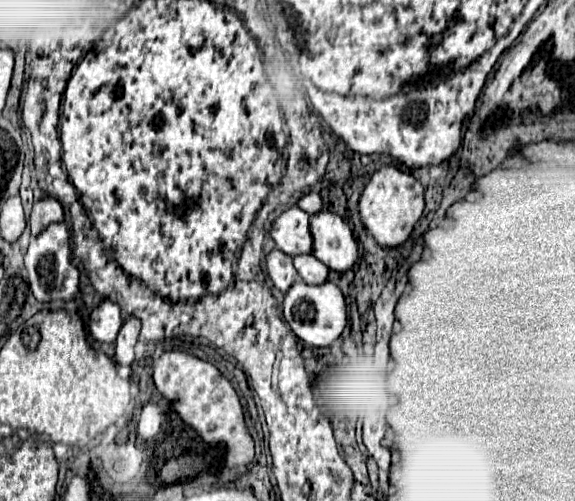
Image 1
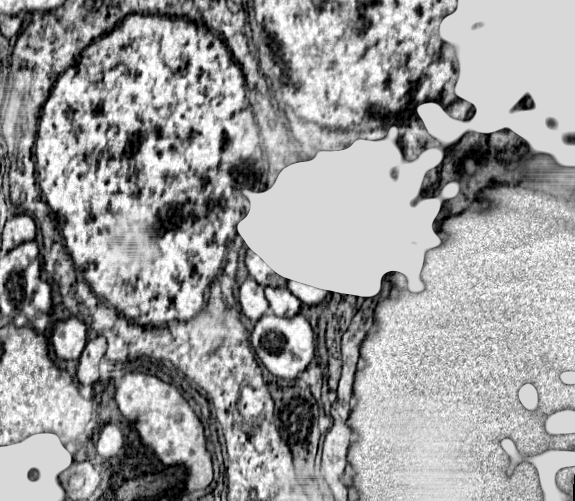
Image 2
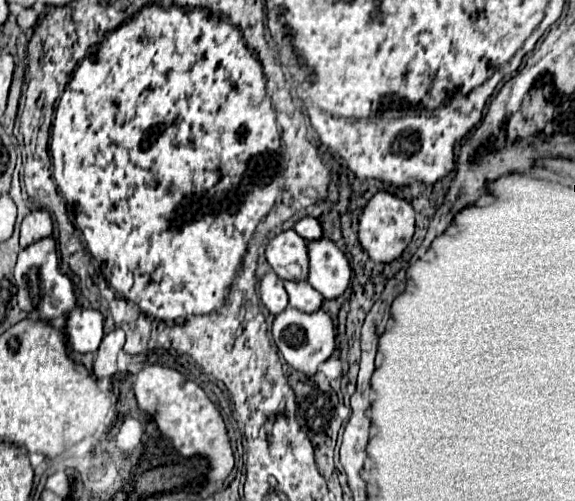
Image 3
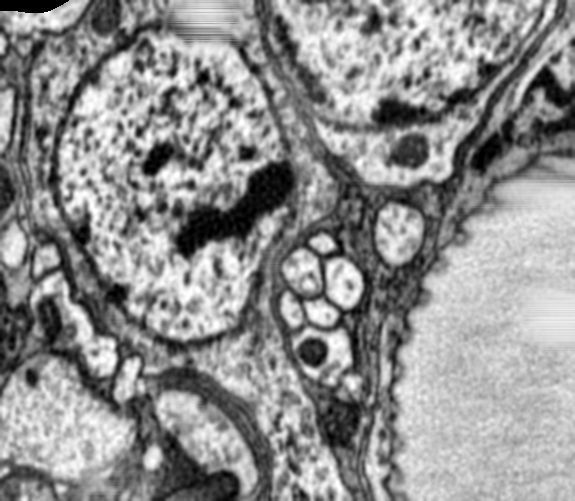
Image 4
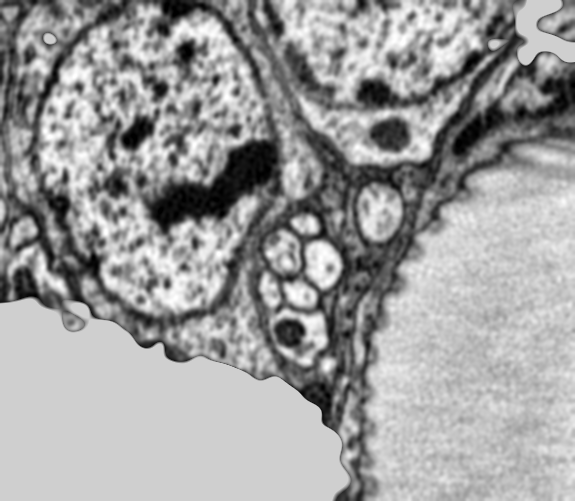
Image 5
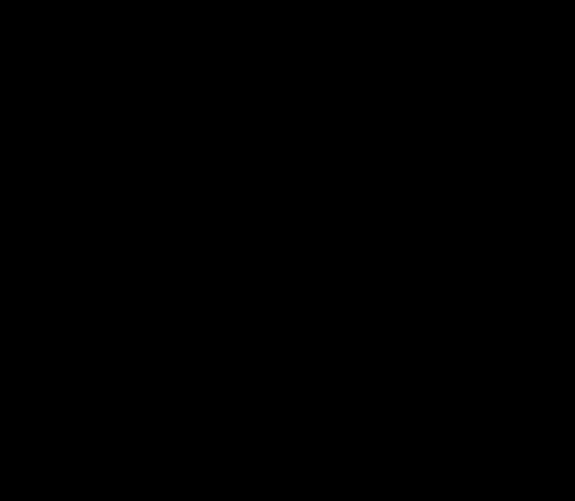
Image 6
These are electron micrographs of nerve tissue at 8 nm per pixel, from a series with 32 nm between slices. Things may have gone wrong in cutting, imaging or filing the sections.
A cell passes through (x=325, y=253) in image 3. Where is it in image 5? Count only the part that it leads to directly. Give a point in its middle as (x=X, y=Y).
(x=323, y=264)

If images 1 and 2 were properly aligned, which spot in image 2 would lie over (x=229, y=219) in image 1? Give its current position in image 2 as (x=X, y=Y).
(x=200, y=244)

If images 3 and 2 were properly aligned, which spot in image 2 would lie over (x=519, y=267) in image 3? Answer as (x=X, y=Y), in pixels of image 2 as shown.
(x=501, y=276)

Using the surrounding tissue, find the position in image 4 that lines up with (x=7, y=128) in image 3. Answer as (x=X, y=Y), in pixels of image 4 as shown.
(x=12, y=159)

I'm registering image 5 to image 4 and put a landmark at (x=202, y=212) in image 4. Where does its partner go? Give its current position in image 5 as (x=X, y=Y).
(x=181, y=187)

